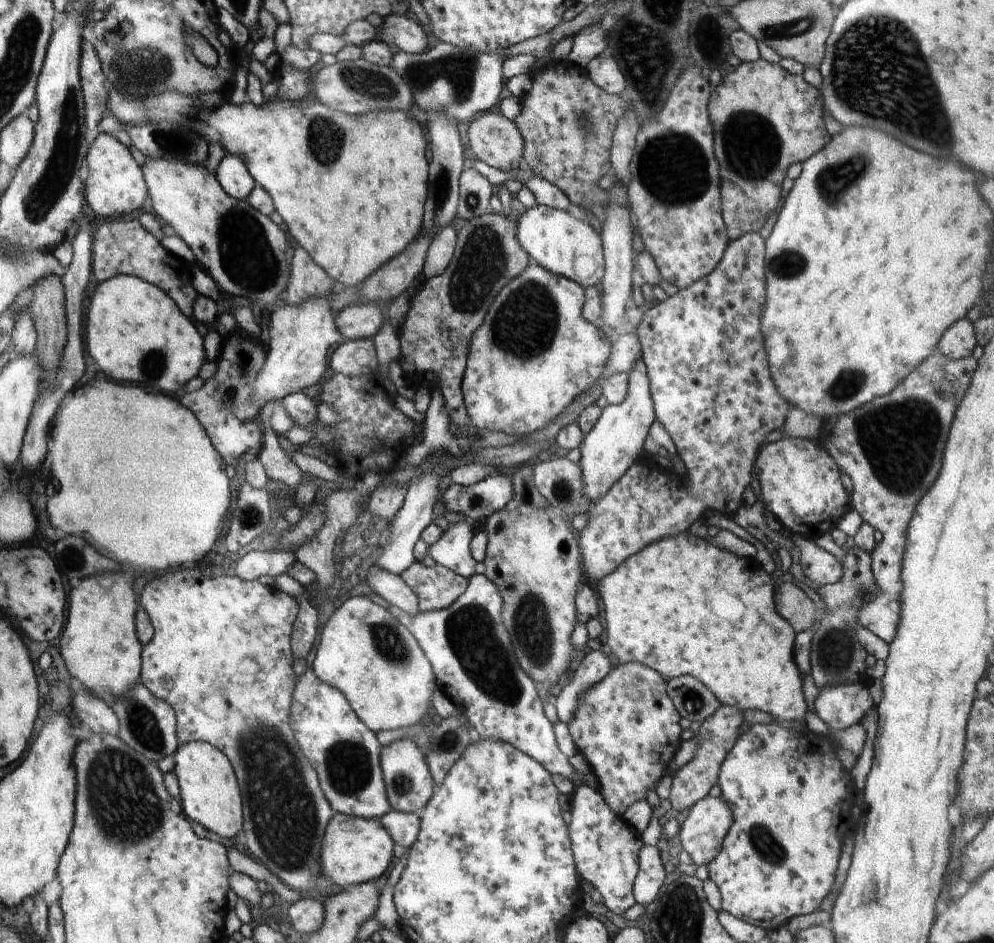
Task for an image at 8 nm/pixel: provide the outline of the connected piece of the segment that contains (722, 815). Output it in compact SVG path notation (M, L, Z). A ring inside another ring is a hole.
M708 795L696 802L684 822L680 822L678 836L694 864L707 866L722 850L730 826L732 812L725 799Z

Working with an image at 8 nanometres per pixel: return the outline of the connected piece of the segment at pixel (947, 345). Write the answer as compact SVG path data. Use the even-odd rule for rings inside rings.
M969 319L955 322L944 332L936 348L941 354L952 360L962 360L972 357L977 346L975 328Z

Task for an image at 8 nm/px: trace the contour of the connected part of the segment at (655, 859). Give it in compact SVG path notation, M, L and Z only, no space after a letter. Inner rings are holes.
M643 845L639 854L639 871L632 890L636 903L652 908L662 888L664 876L666 874L658 847Z

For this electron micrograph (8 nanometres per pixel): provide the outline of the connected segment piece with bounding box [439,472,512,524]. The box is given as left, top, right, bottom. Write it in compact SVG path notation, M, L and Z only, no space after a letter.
M496 472L486 476L474 486L460 486L452 483L439 498L442 498L447 512L463 514L478 524L481 519L487 519L494 512L502 510L512 500L512 482L508 476Z

